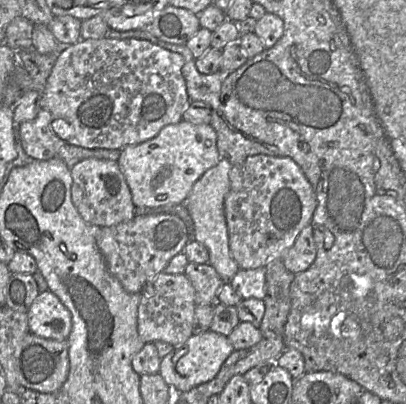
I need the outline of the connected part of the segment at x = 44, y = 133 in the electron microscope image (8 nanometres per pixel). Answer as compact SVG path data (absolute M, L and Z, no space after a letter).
M41 108L35 118L17 126L25 153L35 160L48 160L57 156L66 143L52 129L51 114Z

